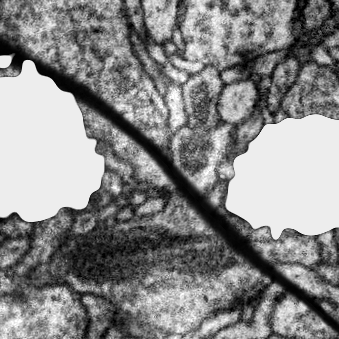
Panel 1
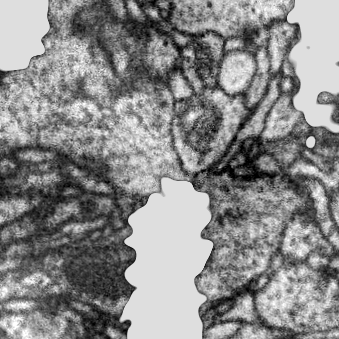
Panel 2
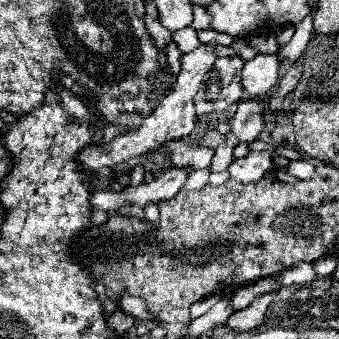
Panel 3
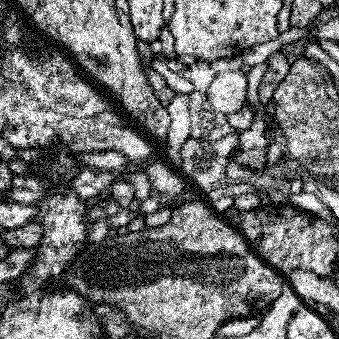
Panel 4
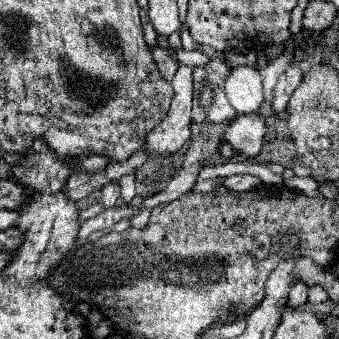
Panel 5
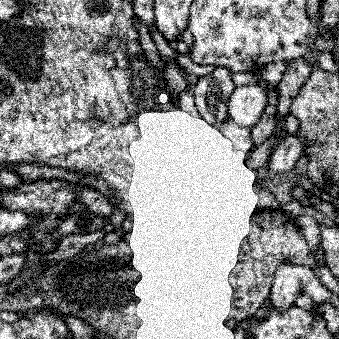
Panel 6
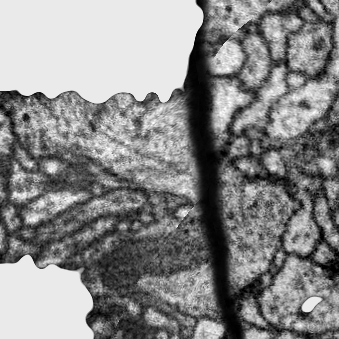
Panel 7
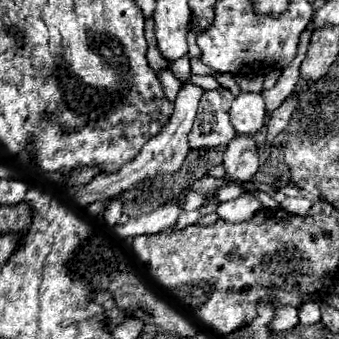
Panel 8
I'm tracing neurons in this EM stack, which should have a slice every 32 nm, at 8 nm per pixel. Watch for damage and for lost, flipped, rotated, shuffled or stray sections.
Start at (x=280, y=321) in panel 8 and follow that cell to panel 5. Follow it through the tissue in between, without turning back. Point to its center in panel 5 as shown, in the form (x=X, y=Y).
(x=299, y=294)

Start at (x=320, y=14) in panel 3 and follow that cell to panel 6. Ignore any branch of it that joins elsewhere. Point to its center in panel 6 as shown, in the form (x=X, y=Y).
(x=332, y=8)

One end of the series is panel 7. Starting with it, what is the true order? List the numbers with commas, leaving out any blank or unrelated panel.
7, 2, 6, 1, 4, 5, 8, 3

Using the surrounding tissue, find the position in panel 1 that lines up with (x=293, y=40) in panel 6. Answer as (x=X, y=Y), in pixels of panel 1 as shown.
(x=282, y=31)

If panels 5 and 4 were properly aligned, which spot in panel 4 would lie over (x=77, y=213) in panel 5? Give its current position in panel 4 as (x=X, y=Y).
(x=90, y=211)

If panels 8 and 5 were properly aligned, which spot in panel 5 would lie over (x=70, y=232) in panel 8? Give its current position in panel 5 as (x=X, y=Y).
(x=56, y=250)

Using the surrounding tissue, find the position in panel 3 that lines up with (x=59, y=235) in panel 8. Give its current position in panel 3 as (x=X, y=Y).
(x=42, y=229)

